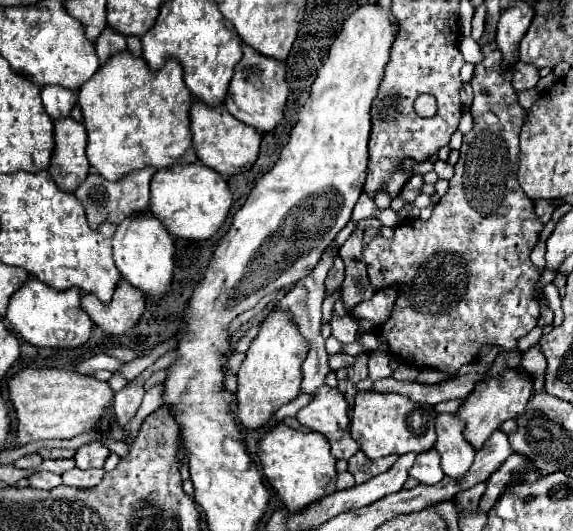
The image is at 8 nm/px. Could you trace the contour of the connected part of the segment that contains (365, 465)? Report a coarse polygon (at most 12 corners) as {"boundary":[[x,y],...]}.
{"boundary":[[361,450],[349,458],[355,484],[387,472],[399,456],[369,460]]}

